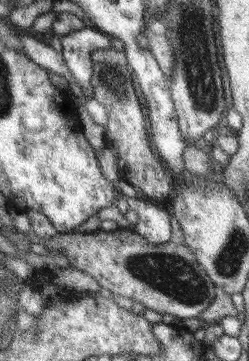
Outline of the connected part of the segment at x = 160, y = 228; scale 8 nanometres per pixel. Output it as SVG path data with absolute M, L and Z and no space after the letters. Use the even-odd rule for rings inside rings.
M138 196L137 199L126 199L128 208L137 212L138 221L134 224L134 230L143 238L147 238L152 244L165 244L171 240L170 216L167 211L149 203L145 198Z

